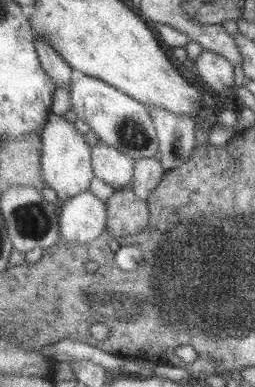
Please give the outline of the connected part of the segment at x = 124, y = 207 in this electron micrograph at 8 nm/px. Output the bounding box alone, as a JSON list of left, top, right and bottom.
[106,185,151,241]

